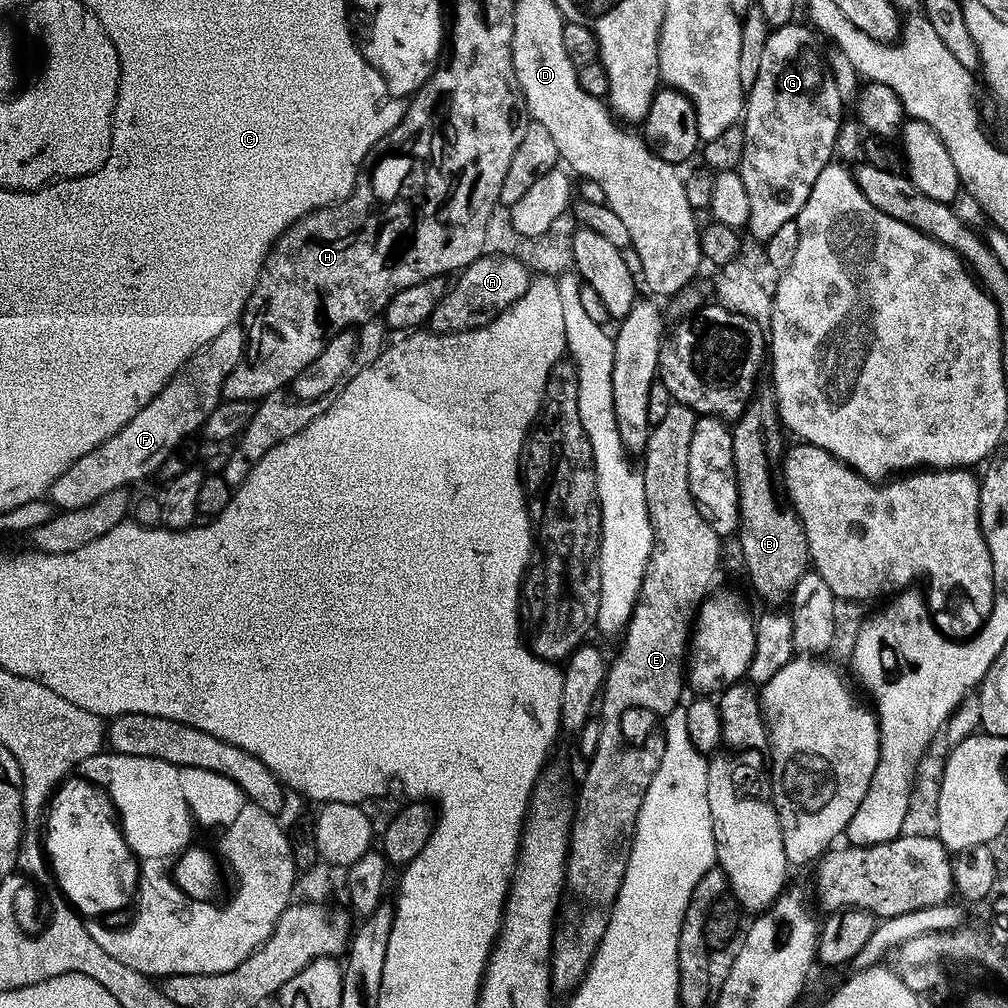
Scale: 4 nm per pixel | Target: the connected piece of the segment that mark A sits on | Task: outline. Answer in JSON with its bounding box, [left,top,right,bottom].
[430,254,530,334]

